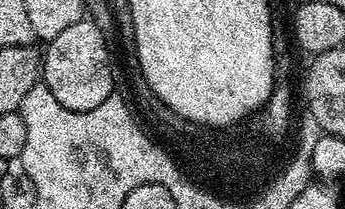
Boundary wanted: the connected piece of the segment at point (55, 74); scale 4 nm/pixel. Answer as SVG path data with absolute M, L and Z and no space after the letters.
M84 18L76 26L68 26L54 40L45 45L42 58L41 83L52 90L52 98L73 112L96 110L104 98L115 95L114 68L110 65L110 48L106 36L90 21Z

